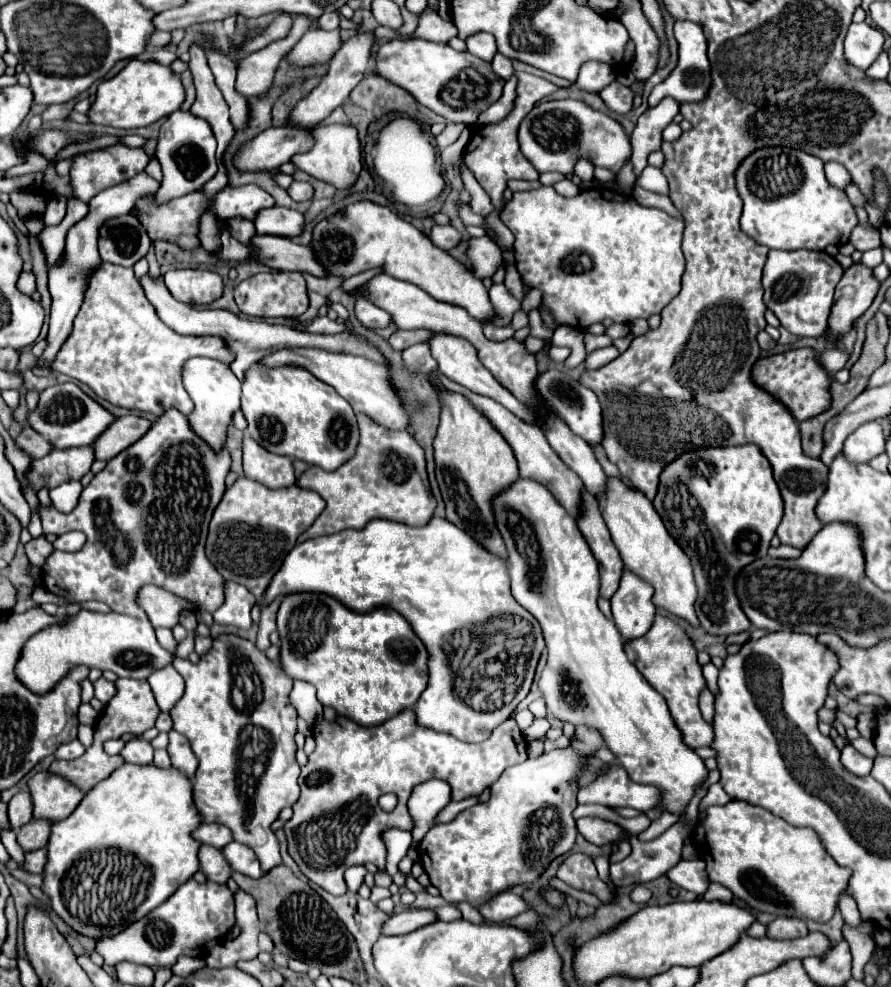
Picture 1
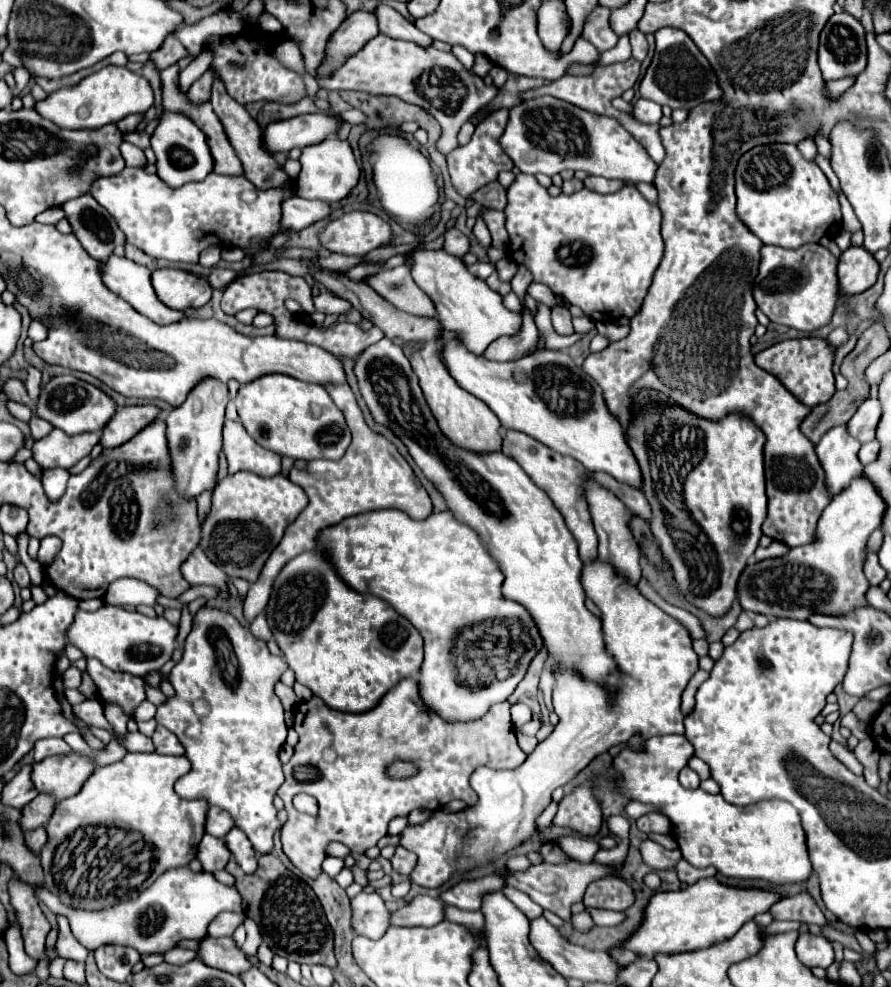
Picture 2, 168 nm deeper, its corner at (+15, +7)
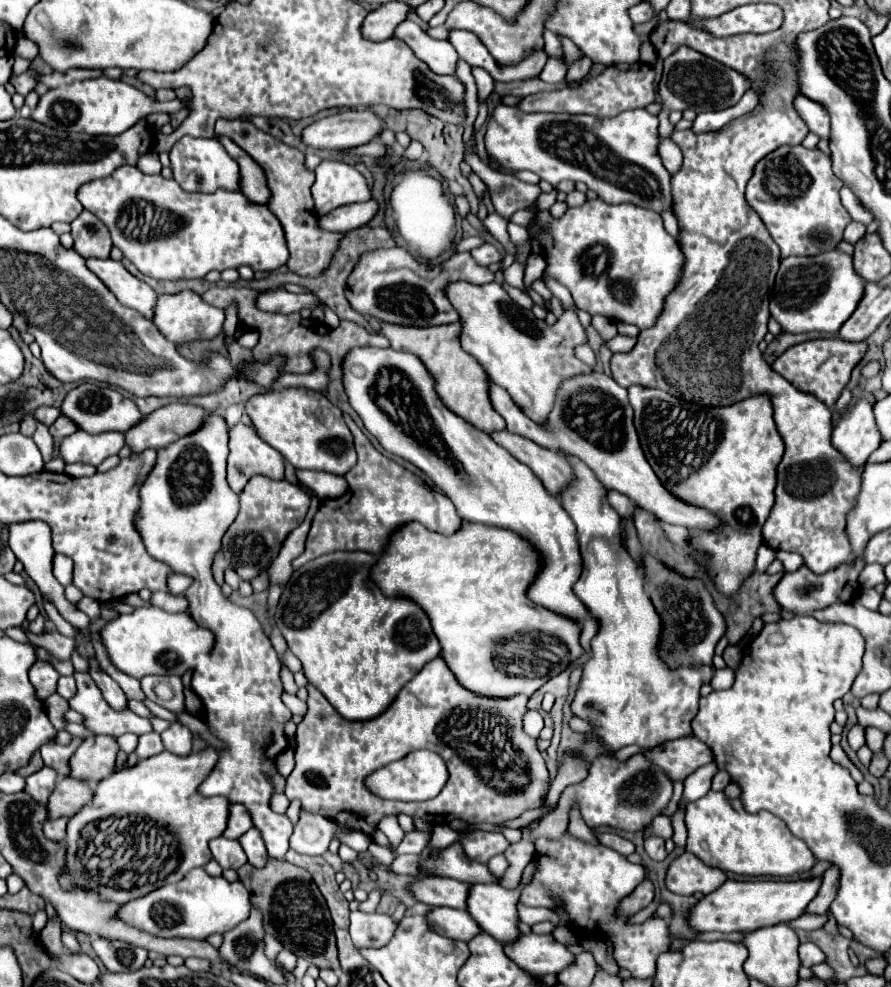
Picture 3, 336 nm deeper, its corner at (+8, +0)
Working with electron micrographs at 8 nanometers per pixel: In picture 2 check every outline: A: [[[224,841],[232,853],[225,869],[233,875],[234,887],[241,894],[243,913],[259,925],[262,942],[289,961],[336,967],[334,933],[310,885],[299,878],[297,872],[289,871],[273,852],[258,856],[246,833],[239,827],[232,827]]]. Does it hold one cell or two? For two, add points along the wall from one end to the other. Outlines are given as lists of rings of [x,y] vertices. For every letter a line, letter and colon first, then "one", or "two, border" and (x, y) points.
A: two, border (258, 856), (257, 866), (251, 873), (244, 872), (232, 857)

